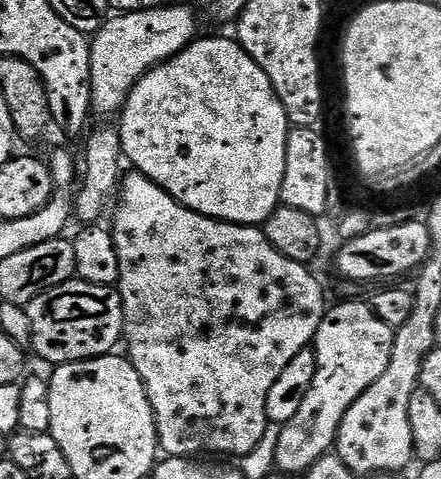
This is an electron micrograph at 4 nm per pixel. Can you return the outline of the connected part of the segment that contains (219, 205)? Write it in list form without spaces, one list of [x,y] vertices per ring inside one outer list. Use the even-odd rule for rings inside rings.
[[[198,37],[186,45],[175,57],[166,63],[153,67],[147,74],[134,85],[125,102],[125,108],[119,112],[119,130],[121,133],[121,149],[126,160],[133,162],[132,170],[138,175],[145,175],[155,185],[159,185],[175,201],[184,207],[191,208],[195,213],[206,215],[212,219],[222,219],[224,223],[242,223],[244,227],[263,225],[275,209],[282,206],[281,190],[283,189],[283,173],[287,165],[287,137],[291,120],[286,113],[281,99],[275,93],[267,73],[259,69],[259,65],[248,55],[236,38],[229,39],[204,39]]]

